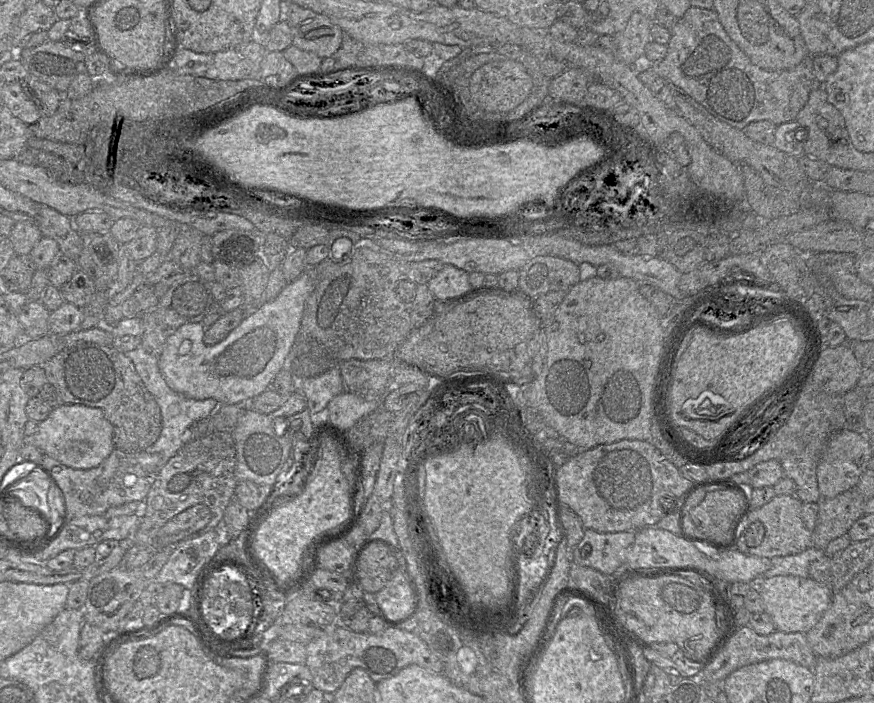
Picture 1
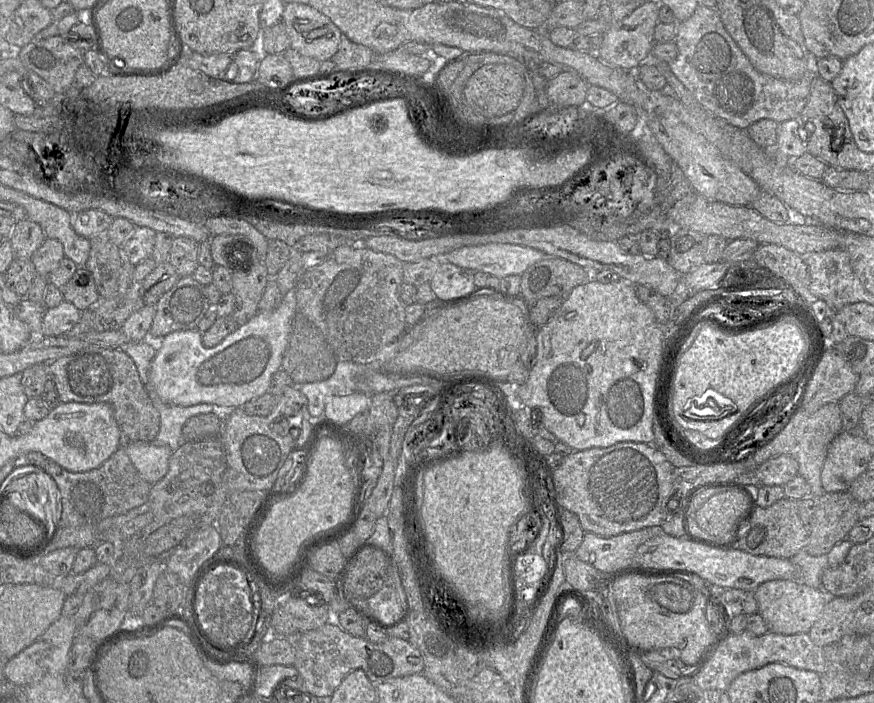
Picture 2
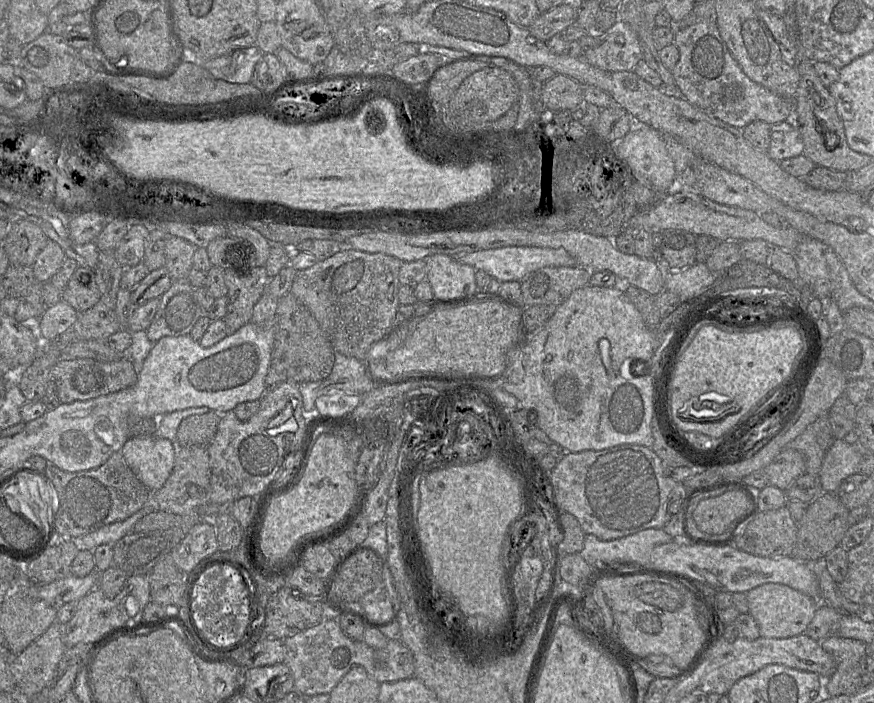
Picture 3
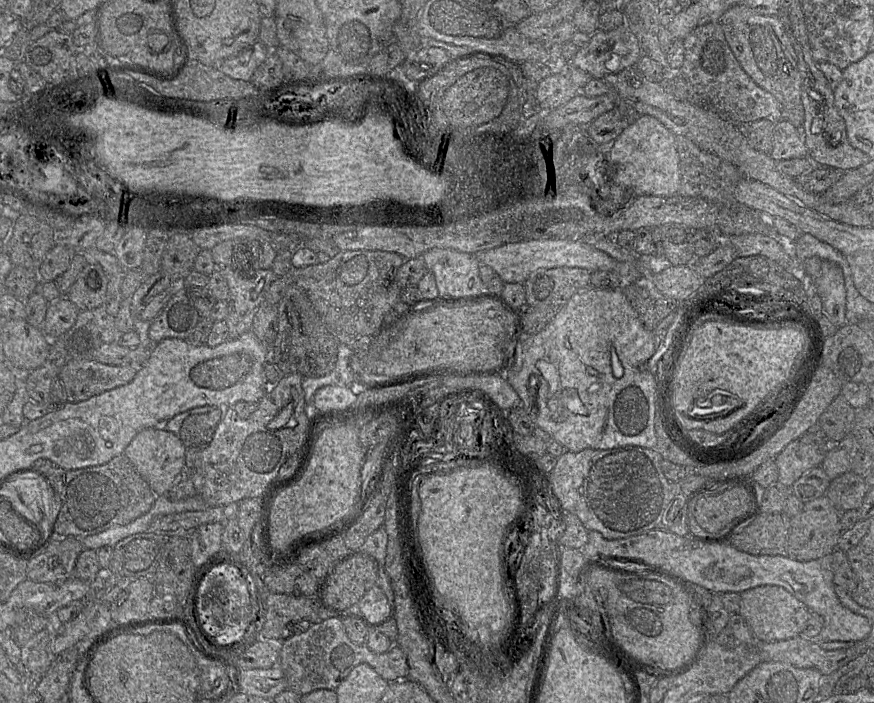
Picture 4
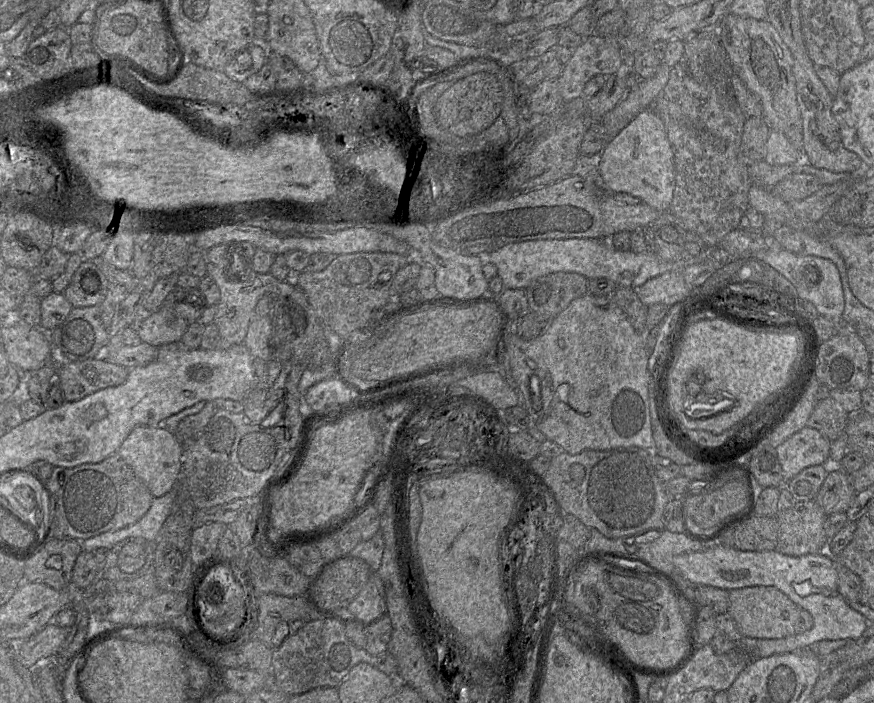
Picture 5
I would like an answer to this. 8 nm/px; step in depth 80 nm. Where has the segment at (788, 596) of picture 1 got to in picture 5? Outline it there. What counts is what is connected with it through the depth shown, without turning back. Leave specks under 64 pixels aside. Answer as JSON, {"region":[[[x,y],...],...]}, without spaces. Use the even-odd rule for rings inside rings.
{"region":[[[772,586],[732,589],[729,592],[728,613],[743,637],[780,639],[797,634],[801,608],[786,594]]]}

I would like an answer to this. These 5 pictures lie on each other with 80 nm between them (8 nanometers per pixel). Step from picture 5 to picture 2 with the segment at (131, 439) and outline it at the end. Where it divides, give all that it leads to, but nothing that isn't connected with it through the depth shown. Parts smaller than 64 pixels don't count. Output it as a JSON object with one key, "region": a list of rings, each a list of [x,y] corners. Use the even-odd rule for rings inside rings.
{"region":[[[133,442],[124,447],[140,476],[150,485],[157,483],[167,473],[172,451],[166,445]]]}

